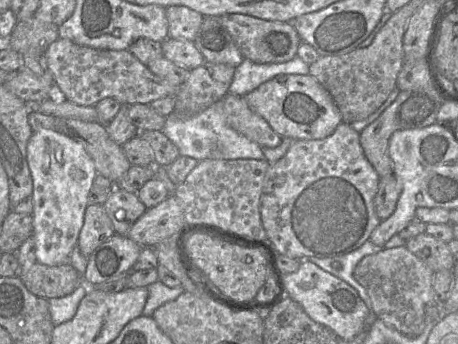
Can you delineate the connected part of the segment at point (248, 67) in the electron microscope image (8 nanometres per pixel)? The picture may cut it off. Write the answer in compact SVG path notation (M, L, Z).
M296 56L283 63L255 63L244 58L235 68L233 80L229 87L229 93L245 96L262 83L277 75L309 75L309 65Z

